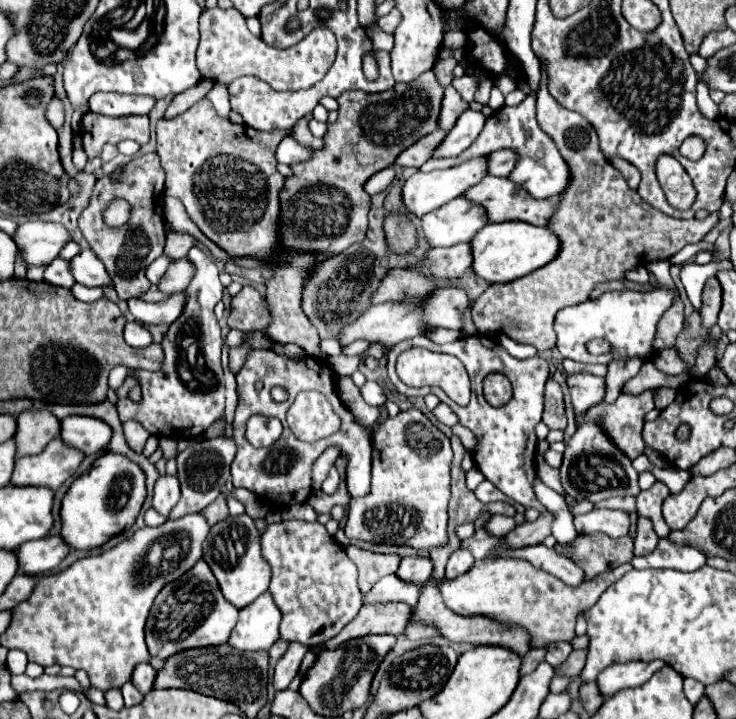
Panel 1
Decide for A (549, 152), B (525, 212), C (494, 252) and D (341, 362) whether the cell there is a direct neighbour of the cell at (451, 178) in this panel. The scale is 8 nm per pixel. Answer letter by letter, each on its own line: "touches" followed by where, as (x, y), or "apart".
A: touches (453, 166)
B: touches (475, 184)
C: apart
D: apart

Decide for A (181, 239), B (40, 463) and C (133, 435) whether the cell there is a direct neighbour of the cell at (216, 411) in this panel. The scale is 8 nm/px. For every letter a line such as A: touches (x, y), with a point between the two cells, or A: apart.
A: touches (191, 248)
B: apart
C: touches (140, 423)

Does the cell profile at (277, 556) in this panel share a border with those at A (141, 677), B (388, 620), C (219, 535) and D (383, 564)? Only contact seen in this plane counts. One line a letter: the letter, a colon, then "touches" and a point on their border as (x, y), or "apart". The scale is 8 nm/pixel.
A: apart
B: touches (347, 623)
C: touches (265, 560)
D: touches (357, 571)

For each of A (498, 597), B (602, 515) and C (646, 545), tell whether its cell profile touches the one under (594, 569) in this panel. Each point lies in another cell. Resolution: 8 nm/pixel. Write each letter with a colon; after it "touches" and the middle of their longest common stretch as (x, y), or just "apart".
A: touches (606, 571)
B: touches (604, 535)
C: touches (632, 547)

